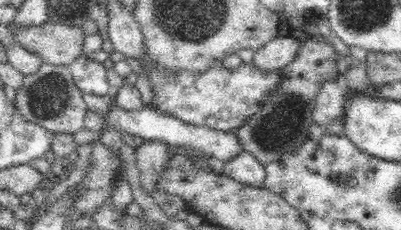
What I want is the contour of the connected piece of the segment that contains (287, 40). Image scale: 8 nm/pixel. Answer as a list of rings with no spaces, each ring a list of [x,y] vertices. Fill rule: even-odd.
[[[287,35],[280,38],[272,38],[266,45],[253,51],[252,66],[260,70],[281,70],[294,59],[294,53],[298,53],[300,41]]]

